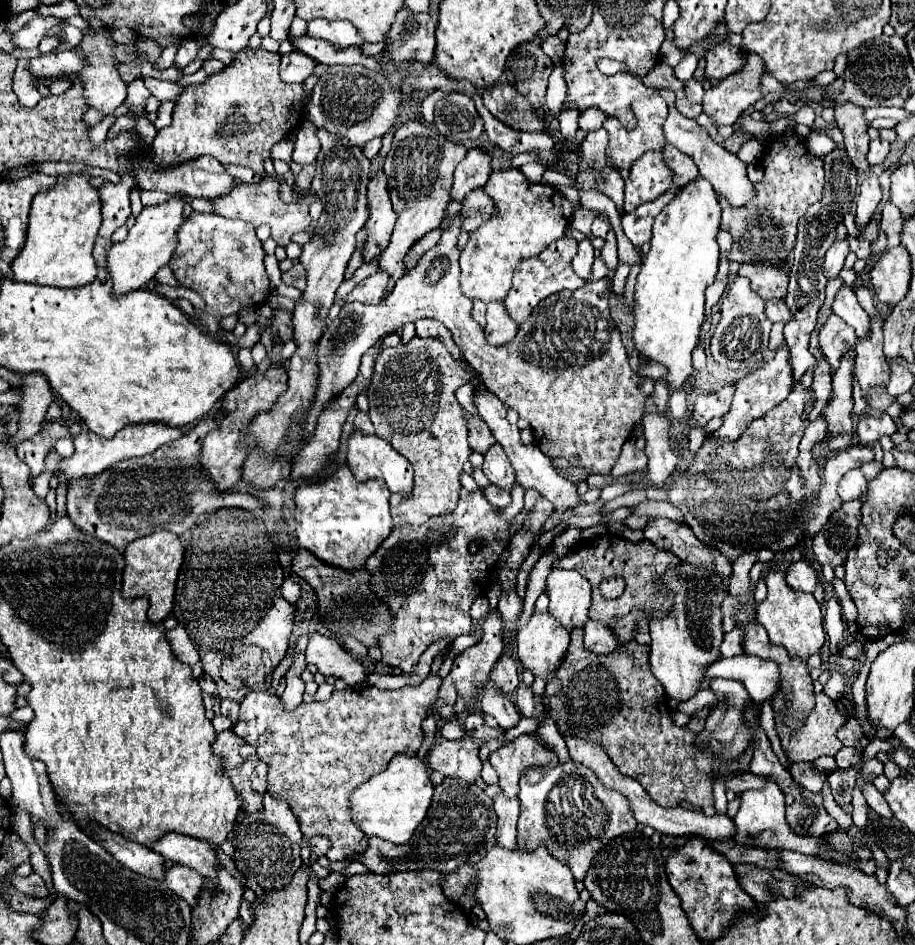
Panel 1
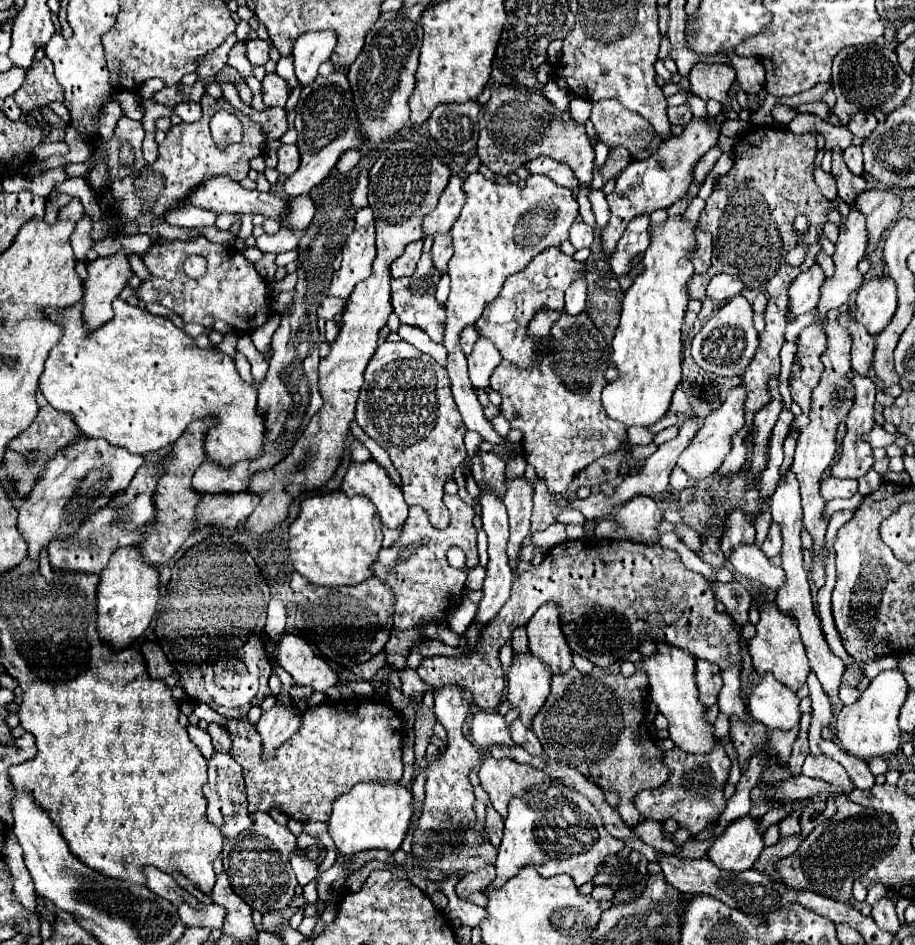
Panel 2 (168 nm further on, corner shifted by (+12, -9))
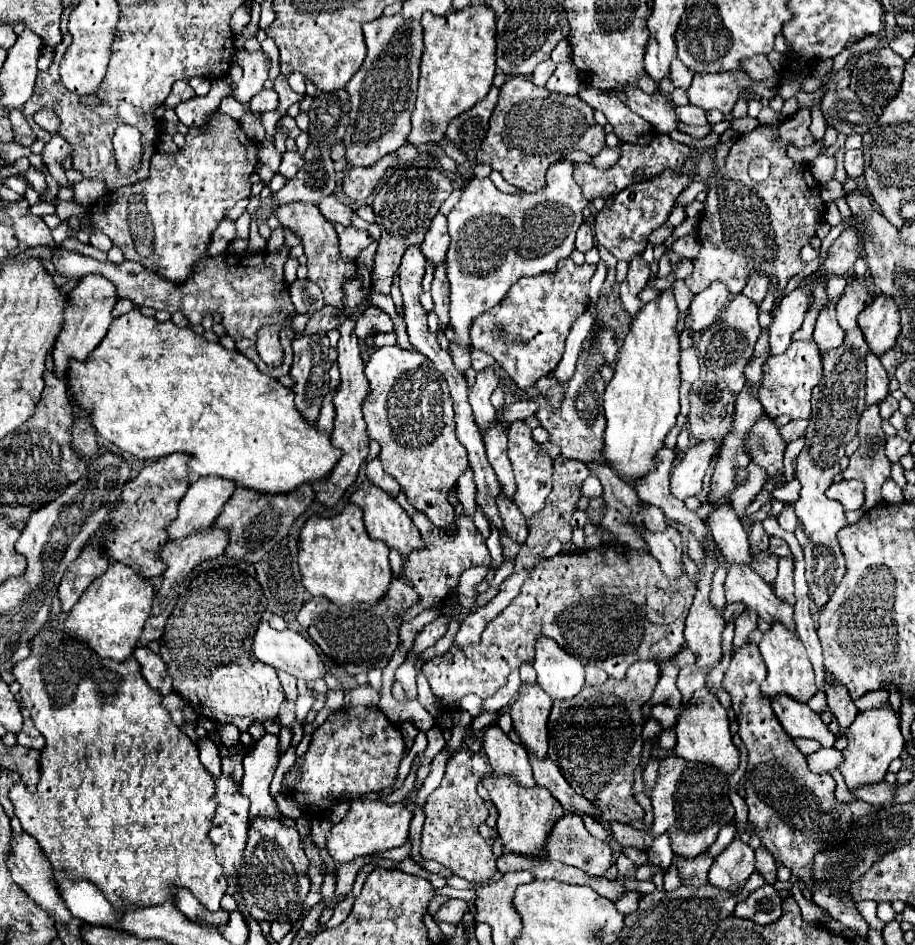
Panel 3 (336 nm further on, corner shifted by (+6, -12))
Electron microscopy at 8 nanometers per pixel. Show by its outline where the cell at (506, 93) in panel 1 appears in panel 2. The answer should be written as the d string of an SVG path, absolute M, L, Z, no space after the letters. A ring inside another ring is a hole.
M506 85L492 87L492 97L486 105L480 109L480 139L478 139L478 157L482 165L486 165L492 173L500 177L508 177L524 163L546 155L556 161L568 163L576 177L580 179L582 187L576 195L580 205L580 215L584 223L596 227L588 193L590 193L590 179L592 179L592 167L594 167L594 149L590 145L590 139L586 135L586 127L576 123L570 117L570 111L558 111L540 91L534 89L512 89Z

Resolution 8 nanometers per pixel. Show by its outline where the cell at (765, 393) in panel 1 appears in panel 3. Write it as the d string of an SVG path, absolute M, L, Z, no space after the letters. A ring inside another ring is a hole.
M702 440L682 454L672 470L670 490L676 498L684 500L688 496L698 496L702 490L702 478L708 470L710 460L718 454L720 444L716 440Z

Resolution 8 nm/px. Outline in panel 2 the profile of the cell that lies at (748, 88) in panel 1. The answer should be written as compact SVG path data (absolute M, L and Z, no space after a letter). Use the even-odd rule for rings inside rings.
M720 113L716 117L716 125L708 125L706 119L692 119L692 123L684 129L682 135L678 137L670 137L666 139L660 149L644 159L644 161L634 161L632 165L628 165L618 177L616 177L616 187L614 191L606 197L608 207L610 207L610 221L606 227L600 229L600 239L602 239L602 253L606 257L606 261L610 261L610 257L616 251L616 243L622 237L626 225L644 213L652 213L656 209L668 209L672 207L678 199L682 199L692 183L692 171L694 165L700 161L700 157L710 151L716 141L718 141L718 129L724 123L724 115Z

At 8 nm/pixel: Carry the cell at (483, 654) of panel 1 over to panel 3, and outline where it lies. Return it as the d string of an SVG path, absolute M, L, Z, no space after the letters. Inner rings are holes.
M468 748L458 750L446 764L442 784L428 796L424 812L426 822L422 830L420 856L424 860L436 860L450 868L456 876L468 882L488 882L496 874L496 858L492 846L480 836L478 826L488 818L484 800L476 794L476 784L486 774L486 756Z

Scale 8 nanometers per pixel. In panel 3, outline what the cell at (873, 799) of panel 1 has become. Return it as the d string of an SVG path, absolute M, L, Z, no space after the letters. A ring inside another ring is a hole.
M820 748L818 752L806 756L806 760L814 774L832 774L842 764L842 752L836 748Z

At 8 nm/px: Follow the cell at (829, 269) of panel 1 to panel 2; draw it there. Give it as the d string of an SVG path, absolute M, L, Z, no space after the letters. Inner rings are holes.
M812 265L808 271L800 273L788 287L790 297L790 315L798 317L816 307L816 301L820 299L820 281L824 279L824 273L818 265Z

